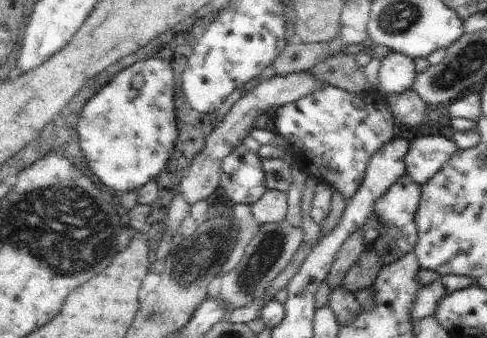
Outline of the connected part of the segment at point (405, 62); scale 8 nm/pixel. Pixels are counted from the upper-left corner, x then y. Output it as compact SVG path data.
M395 51L380 60L376 88L386 98L389 93L399 93L412 88L417 76L413 60L414 58Z

